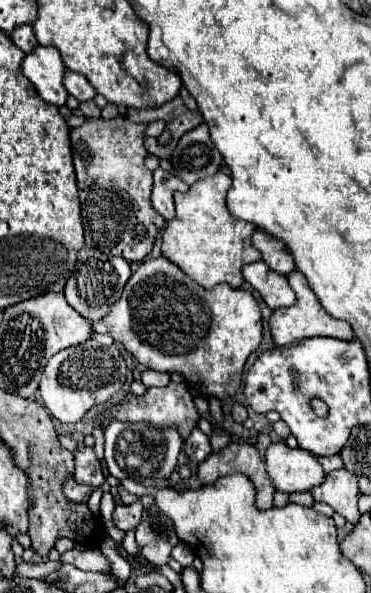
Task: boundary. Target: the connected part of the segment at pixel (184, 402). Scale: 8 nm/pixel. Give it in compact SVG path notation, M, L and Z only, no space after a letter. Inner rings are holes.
M170 382L168 386L164 388L148 388L148 392L144 396L134 396L134 394L126 394L126 398L116 404L116 406L110 406L108 410L100 412L96 416L96 426L104 430L104 426L108 426L108 422L146 422L154 428L176 428L180 432L180 436L186 440L190 436L190 432L196 428L196 422L200 420L196 408L194 408L194 402L192 402L192 394L188 392L188 388L184 384L176 384L176 382Z

